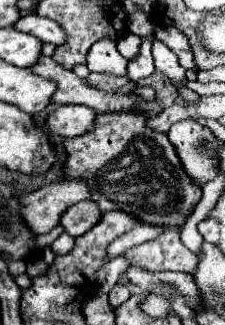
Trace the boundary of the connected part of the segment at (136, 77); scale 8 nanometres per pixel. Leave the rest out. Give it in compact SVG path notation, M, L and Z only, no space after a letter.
M147 36L141 38L141 52L135 60L129 62L129 68L127 68L127 76L131 76L131 82L139 82L141 78L147 78L149 74L153 74L155 66L151 56L151 44L153 44L151 38Z

